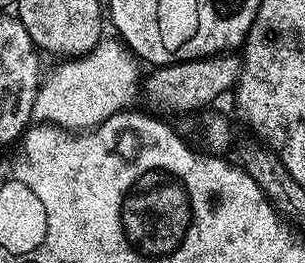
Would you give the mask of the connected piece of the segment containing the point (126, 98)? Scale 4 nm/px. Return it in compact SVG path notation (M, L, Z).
M104 38L92 52L84 56L64 59L51 72L51 77L44 79L39 85L39 93L33 102L32 117L47 126L59 130L90 130L99 124L104 124L110 116L118 112L128 111L131 104L139 96L139 67L140 61L134 52L118 38Z

